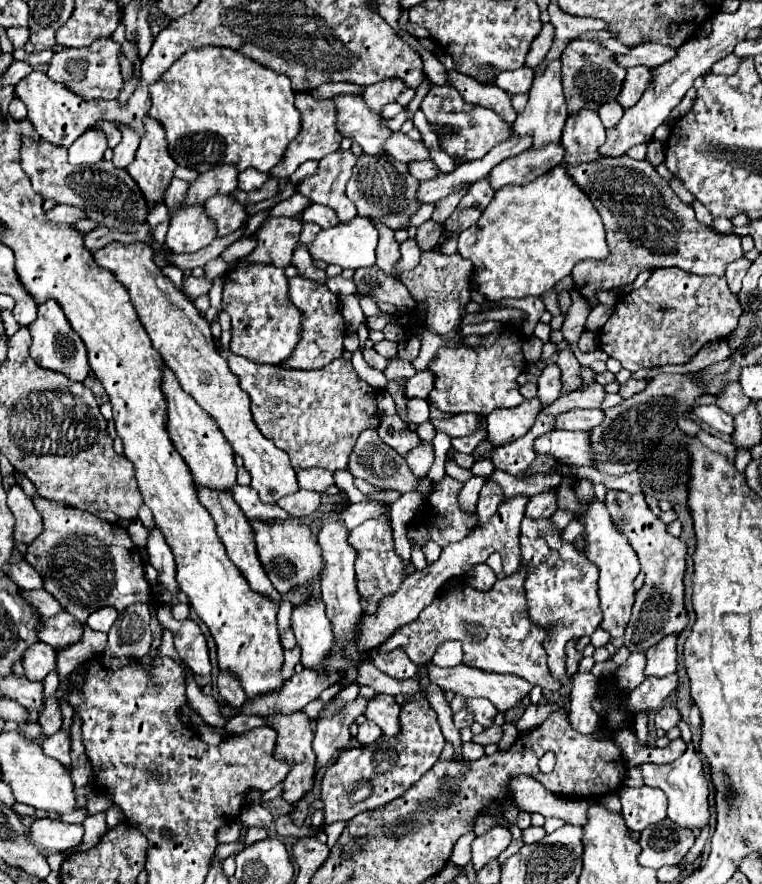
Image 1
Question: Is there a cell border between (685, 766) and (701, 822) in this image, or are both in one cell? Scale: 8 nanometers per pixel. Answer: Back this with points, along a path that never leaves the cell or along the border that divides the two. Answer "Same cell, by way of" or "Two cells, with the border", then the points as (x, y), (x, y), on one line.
Same cell, by way of (682, 783), (699, 820)

